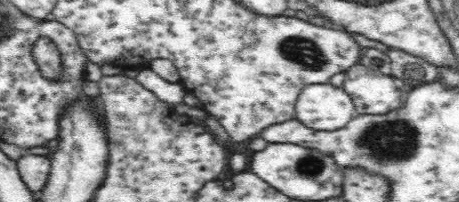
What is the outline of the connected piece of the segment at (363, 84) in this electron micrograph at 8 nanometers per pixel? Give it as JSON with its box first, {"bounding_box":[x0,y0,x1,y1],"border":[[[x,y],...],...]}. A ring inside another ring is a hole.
{"bounding_box":[343,64,404,114],"border":[[[353,64],[351,68],[346,70],[346,79],[343,86],[345,92],[354,103],[354,108],[357,114],[385,114],[391,110],[402,106],[404,90],[395,87],[395,82],[391,75],[383,75],[379,71],[361,64]]]}

